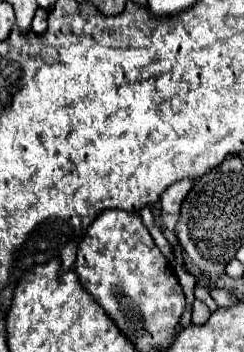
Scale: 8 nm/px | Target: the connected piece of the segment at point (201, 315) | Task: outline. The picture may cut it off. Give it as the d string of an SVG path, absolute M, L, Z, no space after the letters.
M195 300L195 304L193 304L193 324L201 326L201 324L205 324L209 320L209 316L211 316L209 308L201 300Z

